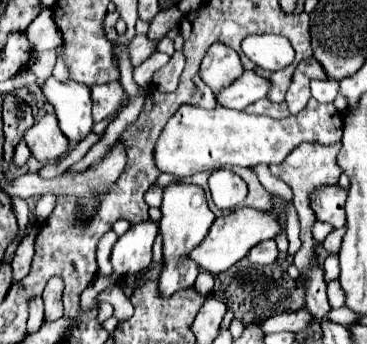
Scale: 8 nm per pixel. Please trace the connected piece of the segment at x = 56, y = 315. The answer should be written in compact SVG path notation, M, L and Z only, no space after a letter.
M52 277L42 293L44 299L44 311L46 311L46 321L56 321L64 315L62 311L62 277Z

